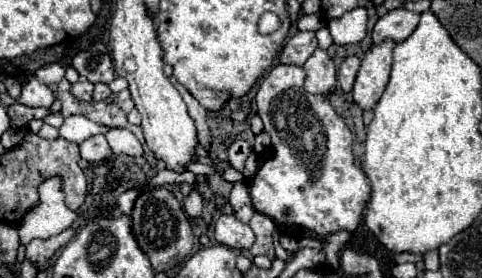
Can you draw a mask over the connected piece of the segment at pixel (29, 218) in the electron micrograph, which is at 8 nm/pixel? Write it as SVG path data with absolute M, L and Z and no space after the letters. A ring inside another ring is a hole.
M58 175L46 177L38 187L40 201L22 217L18 225L20 241L28 245L32 239L50 239L54 235L54 221L56 221L56 235L68 229L76 217L64 205L64 181Z

